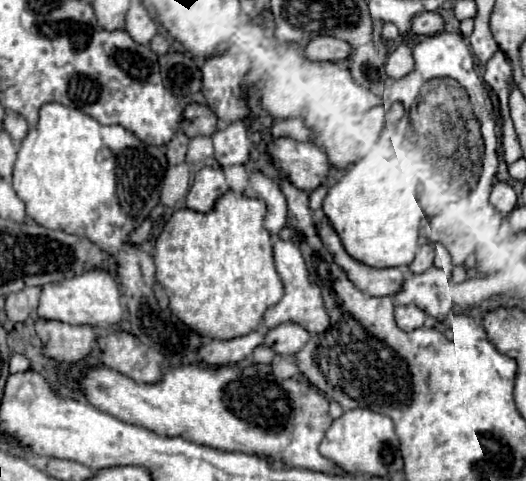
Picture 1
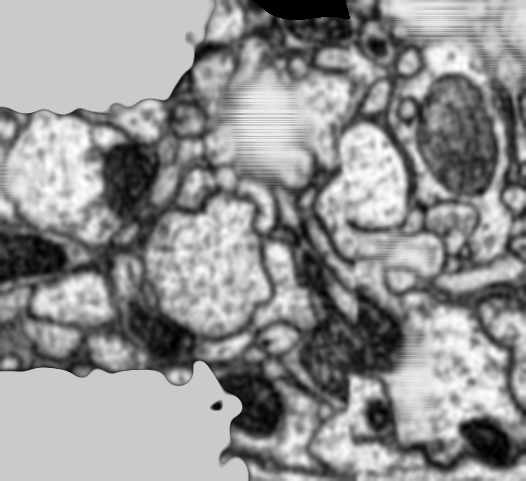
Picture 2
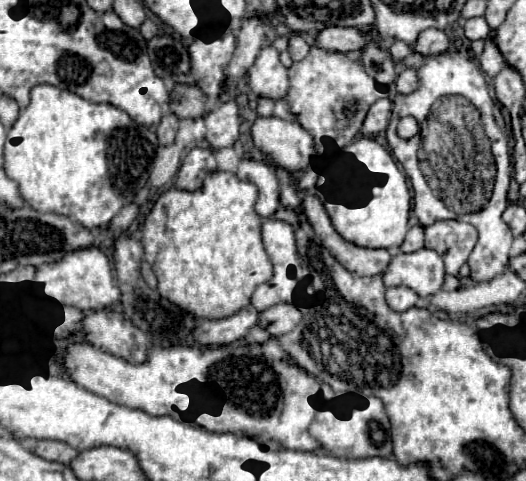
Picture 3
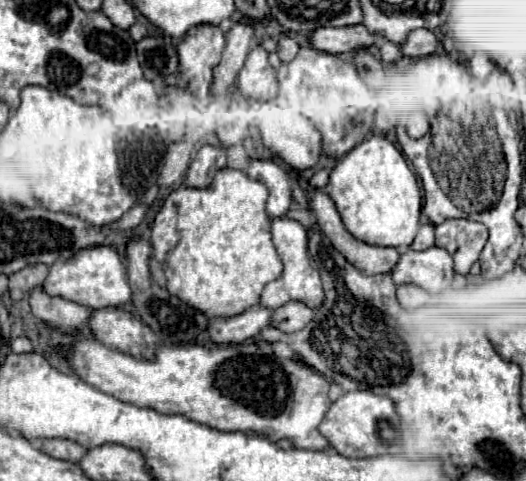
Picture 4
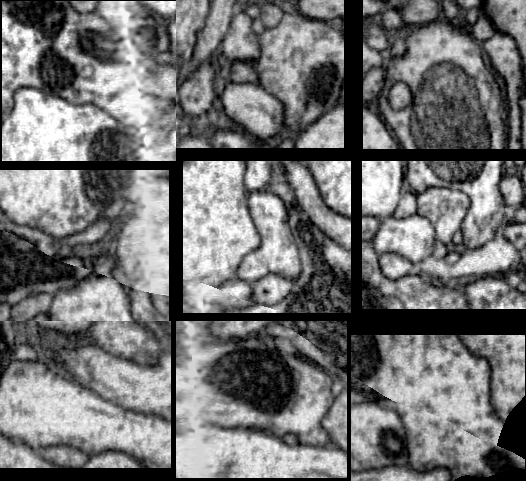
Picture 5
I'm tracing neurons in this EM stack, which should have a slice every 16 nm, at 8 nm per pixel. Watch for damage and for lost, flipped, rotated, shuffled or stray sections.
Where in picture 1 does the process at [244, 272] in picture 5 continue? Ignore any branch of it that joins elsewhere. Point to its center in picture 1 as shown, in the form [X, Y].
[303, 305]

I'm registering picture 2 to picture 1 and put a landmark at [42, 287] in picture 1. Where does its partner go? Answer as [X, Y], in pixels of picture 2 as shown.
[31, 287]

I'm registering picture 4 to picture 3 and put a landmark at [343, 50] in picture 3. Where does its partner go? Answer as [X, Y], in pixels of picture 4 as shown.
[333, 51]

